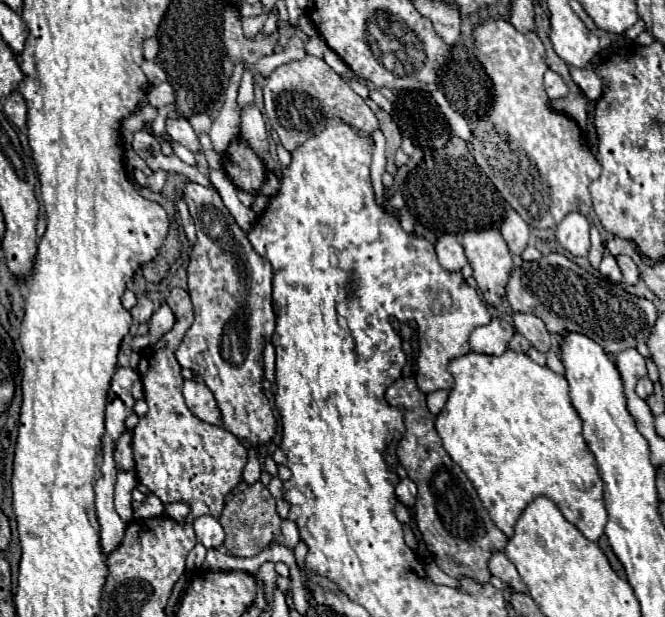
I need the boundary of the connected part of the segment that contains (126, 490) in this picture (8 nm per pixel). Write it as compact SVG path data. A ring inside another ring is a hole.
M132 471L118 473L114 485L114 509L122 521L132 521L132 491L136 489L136 475Z

